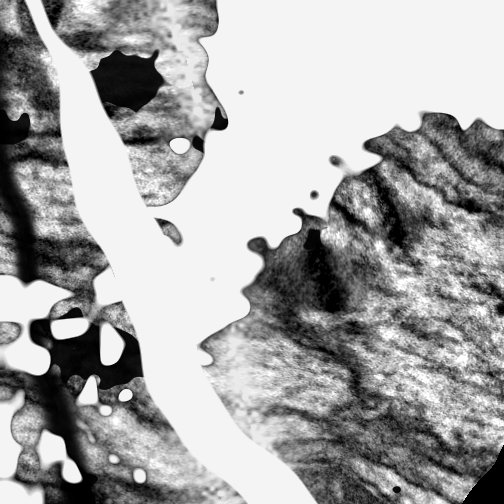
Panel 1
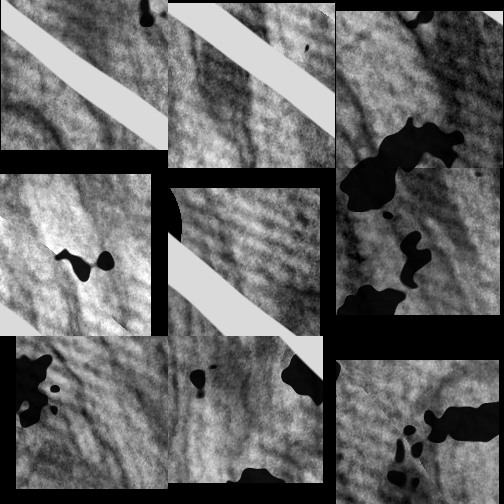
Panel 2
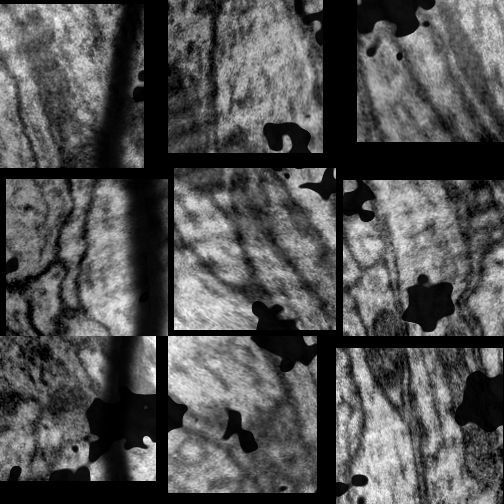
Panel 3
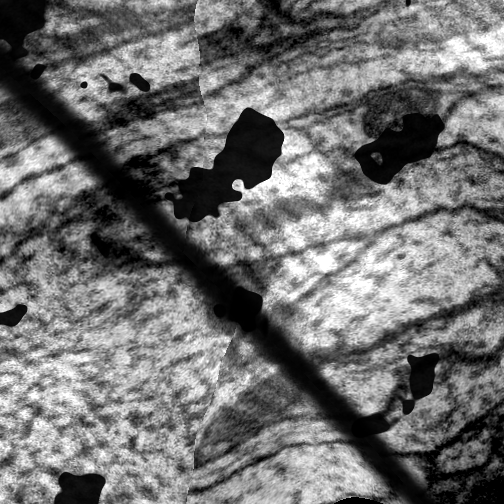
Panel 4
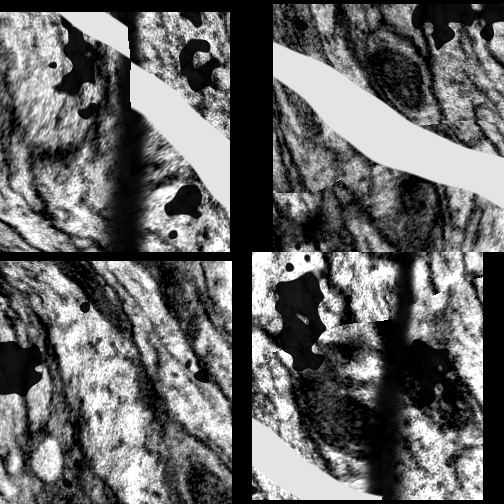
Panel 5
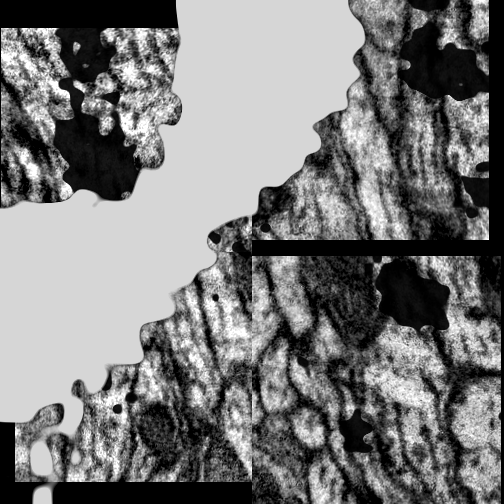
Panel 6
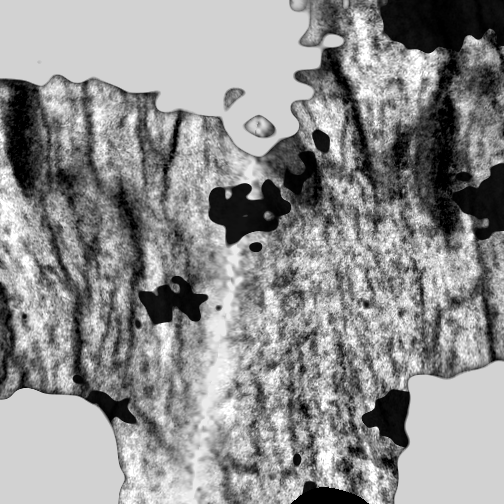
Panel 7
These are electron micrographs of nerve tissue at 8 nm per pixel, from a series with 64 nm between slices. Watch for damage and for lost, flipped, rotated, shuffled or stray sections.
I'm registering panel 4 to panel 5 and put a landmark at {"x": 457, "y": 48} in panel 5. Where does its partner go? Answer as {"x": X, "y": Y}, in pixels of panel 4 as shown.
{"x": 437, "y": 175}

